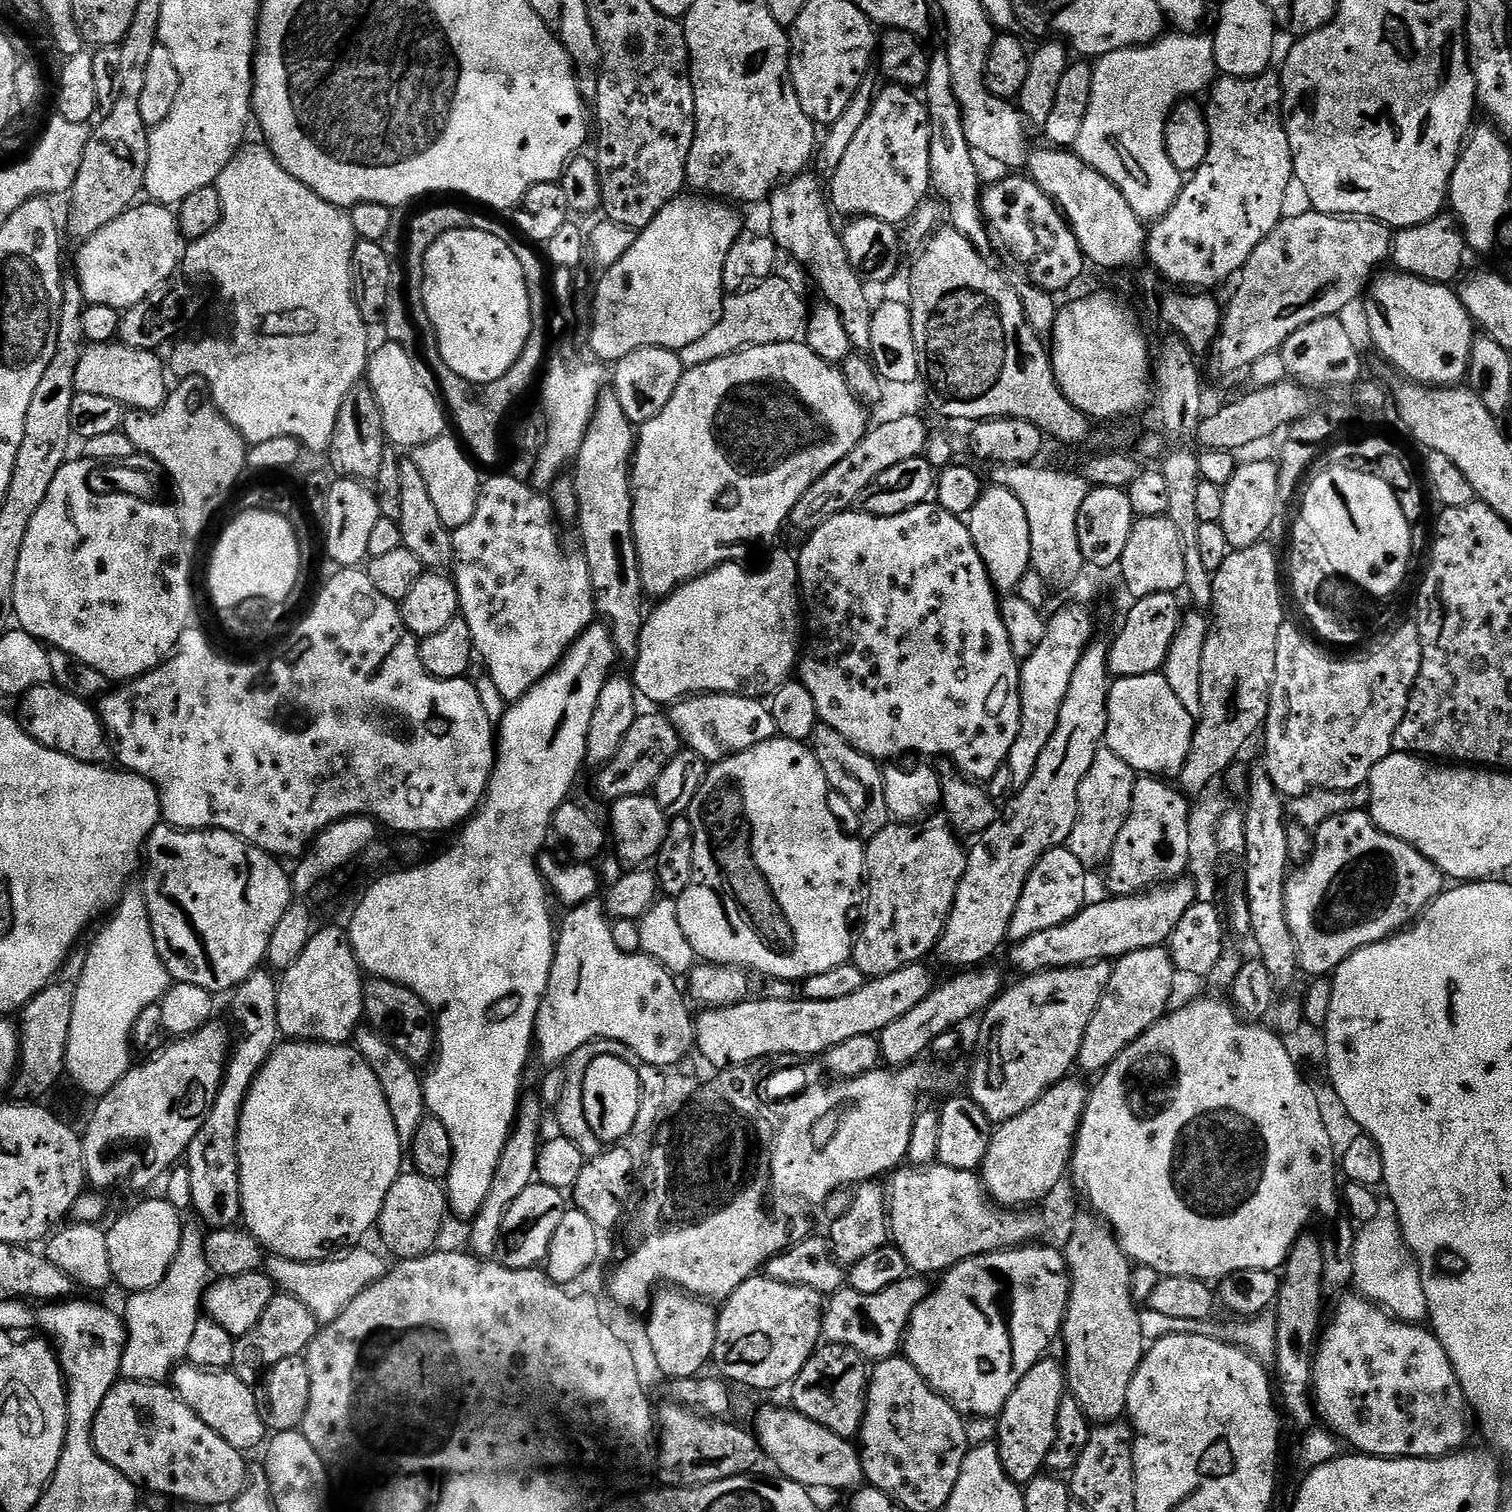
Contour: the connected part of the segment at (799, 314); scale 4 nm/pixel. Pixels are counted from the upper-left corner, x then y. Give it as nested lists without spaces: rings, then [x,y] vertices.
[[[766,279],[743,292],[729,295],[710,334],[706,334],[706,338],[698,338],[698,342],[690,342],[690,346],[679,349],[678,355],[685,369],[714,362],[723,356],[741,352],[743,348],[799,341],[808,323],[809,305],[804,305],[803,298],[796,293],[796,288],[790,281],[776,279]]]

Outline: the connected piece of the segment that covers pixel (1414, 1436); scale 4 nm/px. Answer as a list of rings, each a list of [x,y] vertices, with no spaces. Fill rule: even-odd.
[[[1344,1294],[1339,1297],[1340,1305],[1332,1316],[1332,1325],[1323,1329],[1319,1337],[1314,1359],[1312,1361],[1312,1391],[1314,1397],[1314,1412],[1320,1416],[1325,1425],[1331,1428],[1345,1445],[1353,1444],[1357,1453],[1366,1456],[1378,1456],[1381,1458],[1407,1458],[1410,1460],[1427,1460],[1438,1456],[1450,1456],[1465,1447],[1464,1444],[1474,1432],[1474,1413],[1468,1406],[1468,1400],[1464,1396],[1462,1386],[1452,1369],[1450,1358],[1442,1346],[1442,1342],[1436,1337],[1436,1333],[1420,1324],[1410,1324],[1399,1318],[1393,1318],[1385,1309],[1375,1305],[1371,1300],[1364,1299],[1359,1294]]]

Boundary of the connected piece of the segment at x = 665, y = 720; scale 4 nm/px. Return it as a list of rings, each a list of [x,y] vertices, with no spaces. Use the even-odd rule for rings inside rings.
[[[637,715],[634,726],[630,726],[618,754],[597,771],[600,773],[596,776],[596,792],[605,802],[651,793],[667,764],[681,751],[682,741],[667,715]]]

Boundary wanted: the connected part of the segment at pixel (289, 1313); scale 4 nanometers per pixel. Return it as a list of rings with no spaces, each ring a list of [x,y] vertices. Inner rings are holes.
[[[287,1294],[273,1295],[272,1301],[262,1310],[262,1318],[246,1334],[235,1337],[234,1358],[230,1365],[231,1371],[236,1373],[242,1382],[255,1385],[261,1370],[274,1367],[282,1358],[294,1358],[307,1353],[308,1345],[316,1337],[318,1325],[315,1318],[298,1302],[298,1298]],[[260,1368],[260,1369],[259,1369]]]

